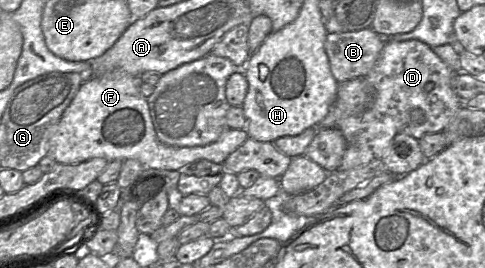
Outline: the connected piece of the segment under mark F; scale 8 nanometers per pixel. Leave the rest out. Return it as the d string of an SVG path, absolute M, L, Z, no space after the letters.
M122 70L87 77L66 108L49 139L48 155L59 164L80 164L92 158L108 161L136 159L145 169L181 171L199 160L223 164L248 138L245 129L227 129L217 141L205 146L177 147L159 141L147 98L137 86L136 77Z

